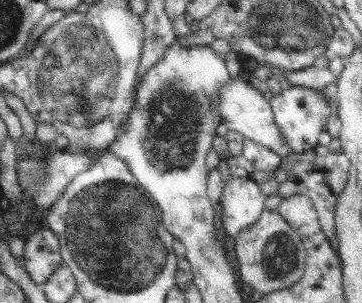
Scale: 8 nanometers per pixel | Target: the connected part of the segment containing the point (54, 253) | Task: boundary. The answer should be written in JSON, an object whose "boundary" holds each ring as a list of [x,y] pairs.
{"boundary":[[[51,229],[28,233],[24,243],[24,270],[37,286],[44,286],[47,277],[62,262],[57,237]]]}

